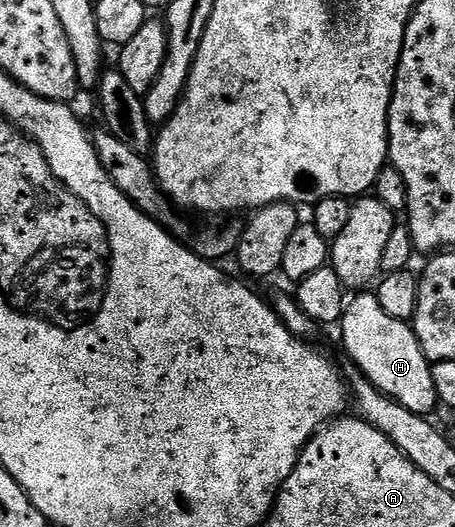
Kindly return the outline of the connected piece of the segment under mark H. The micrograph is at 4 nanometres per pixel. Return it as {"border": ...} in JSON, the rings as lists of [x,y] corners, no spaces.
{"border":[[[357,294],[348,301],[344,316],[339,321],[341,340],[345,343],[345,352],[354,360],[356,367],[375,385],[383,395],[389,396],[397,404],[402,404],[417,416],[428,417],[429,412],[438,411],[435,382],[431,382],[431,361],[423,354],[417,335],[406,321],[391,318],[383,306],[379,306],[379,298],[375,294]]]}

